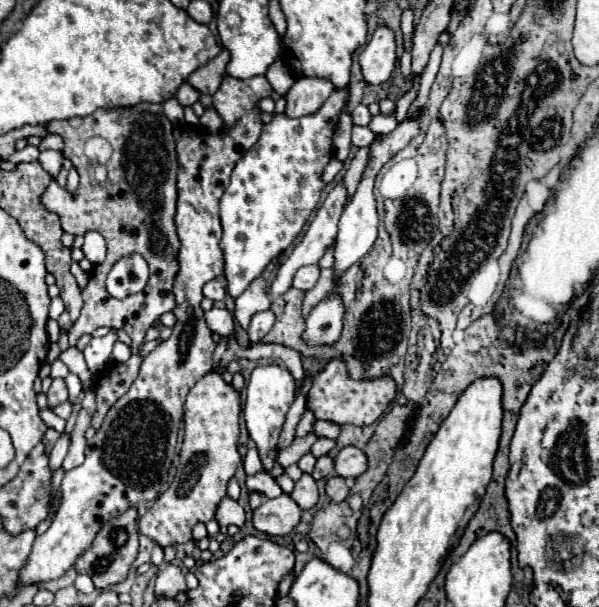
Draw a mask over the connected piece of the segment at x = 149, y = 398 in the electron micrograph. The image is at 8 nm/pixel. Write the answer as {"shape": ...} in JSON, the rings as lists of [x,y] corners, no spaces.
{"shape":[[[225,75],[217,93],[213,95],[213,107],[223,119],[223,129],[219,133],[209,133],[203,127],[189,127],[189,125],[177,125],[173,129],[175,137],[175,149],[177,149],[177,161],[179,161],[179,173],[177,173],[177,215],[175,215],[175,225],[177,225],[177,235],[181,239],[181,249],[179,249],[179,273],[173,285],[173,293],[177,299],[177,307],[173,313],[177,315],[177,323],[173,327],[173,335],[157,345],[141,363],[139,375],[129,387],[129,391],[117,399],[117,403],[109,409],[101,429],[87,441],[87,451],[85,451],[85,463],[67,471],[63,481],[61,481],[61,501],[57,507],[57,515],[51,523],[51,527],[39,535],[33,543],[33,551],[29,559],[25,561],[17,587],[27,587],[35,583],[45,583],[51,579],[59,579],[65,575],[93,543],[95,535],[99,529],[109,523],[113,517],[123,515],[127,509],[139,505],[139,503],[149,503],[155,501],[163,483],[167,483],[167,473],[175,457],[175,445],[177,445],[177,431],[183,419],[183,403],[191,387],[205,377],[207,373],[213,371],[213,351],[215,343],[211,339],[211,329],[205,323],[203,311],[201,311],[201,299],[203,299],[203,285],[215,277],[223,275],[223,249],[219,247],[221,243],[221,219],[219,219],[219,199],[225,193],[229,185],[229,175],[235,167],[235,163],[245,155],[249,147],[257,141],[257,135],[261,135],[261,111],[259,111],[259,101],[265,97],[271,97],[273,87],[269,85],[265,75],[257,75],[251,79],[235,79],[231,75]]]}

